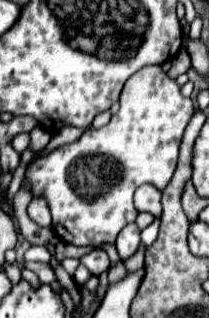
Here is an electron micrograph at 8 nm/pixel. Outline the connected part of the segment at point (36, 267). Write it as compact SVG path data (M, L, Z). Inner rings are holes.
M26 262L24 266L33 271L43 284L51 284L57 281L54 270L48 263Z

